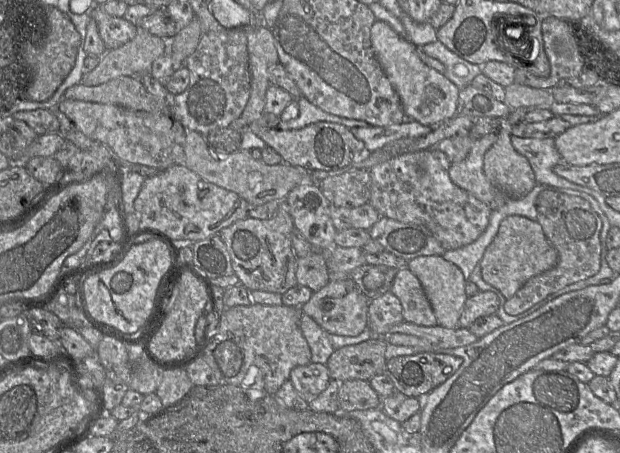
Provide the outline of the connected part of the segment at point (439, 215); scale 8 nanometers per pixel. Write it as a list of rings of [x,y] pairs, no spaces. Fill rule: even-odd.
[[[437,148],[403,153],[369,169],[369,204],[384,217],[429,229],[445,250],[455,250],[476,241],[490,222],[491,210],[456,185],[449,175],[451,162]]]

